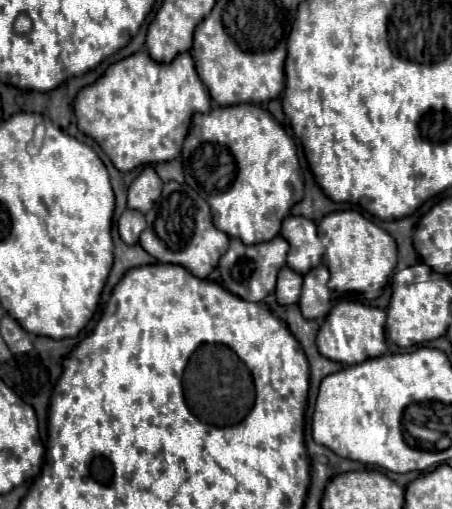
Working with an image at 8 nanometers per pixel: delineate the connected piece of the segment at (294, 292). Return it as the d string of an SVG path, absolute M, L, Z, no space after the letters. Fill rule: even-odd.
M284 266L278 274L278 284L276 284L276 300L282 306L288 304L296 304L300 298L300 290L302 290L302 276L294 270L290 270L288 266Z

